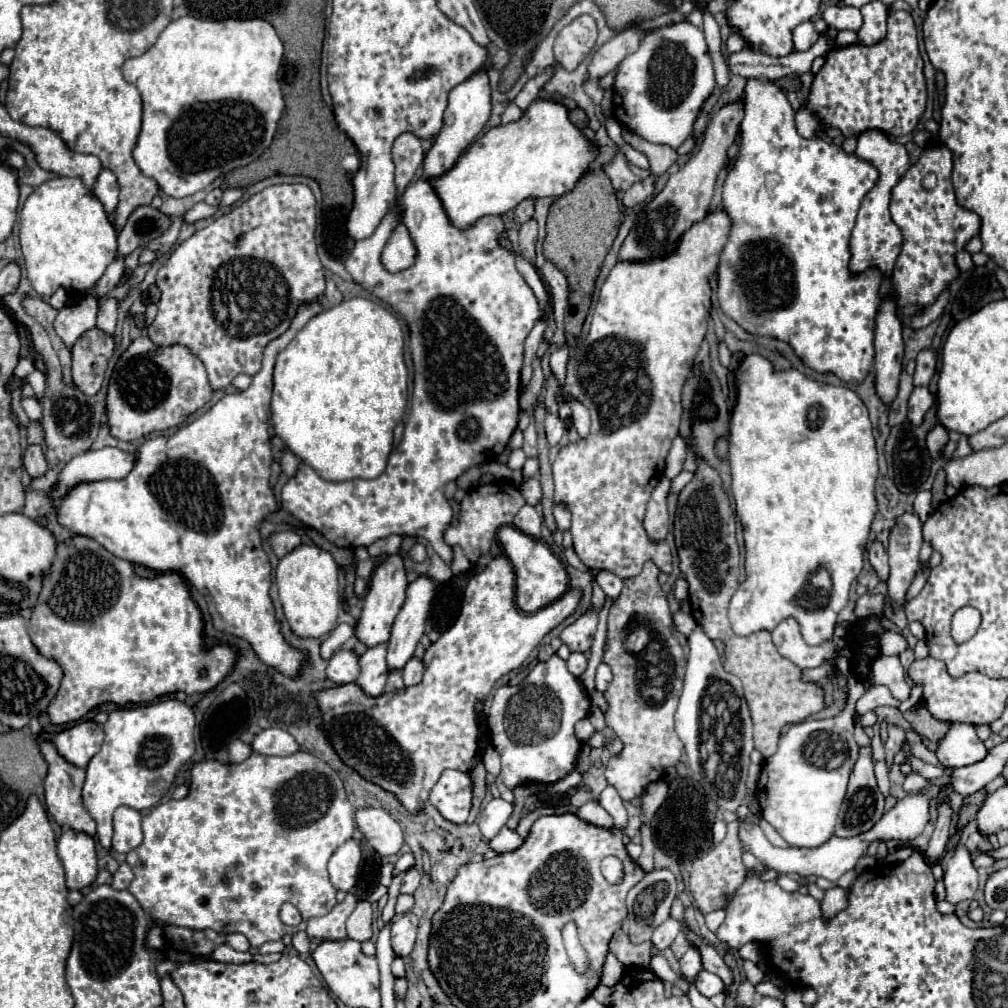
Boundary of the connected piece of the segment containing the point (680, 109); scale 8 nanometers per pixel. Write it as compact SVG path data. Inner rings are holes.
M688 20L676 22L658 30L652 30L640 44L640 48L620 62L620 72L614 82L614 114L640 138L654 144L668 144L678 148L690 134L692 124L704 104L704 100L712 94L714 88L714 70L712 60L708 56L704 32L692 26Z

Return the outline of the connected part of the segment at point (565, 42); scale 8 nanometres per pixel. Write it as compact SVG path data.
M590 14L574 18L560 30L554 42L554 58L564 70L576 70L578 64L590 54L598 38L596 22Z

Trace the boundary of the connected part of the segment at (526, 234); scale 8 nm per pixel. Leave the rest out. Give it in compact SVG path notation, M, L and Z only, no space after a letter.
M534 218L520 226L520 250L522 250L522 256L530 262L536 256L536 236L538 236L538 224Z

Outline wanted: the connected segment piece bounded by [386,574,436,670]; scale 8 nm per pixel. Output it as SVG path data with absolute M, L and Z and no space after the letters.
M424 574L408 584L406 602L392 624L392 636L388 640L386 660L392 670L404 668L404 664L412 658L416 644L424 634L424 624L430 610L430 602L434 598L434 588L434 580Z

